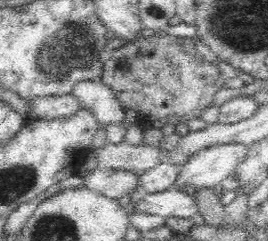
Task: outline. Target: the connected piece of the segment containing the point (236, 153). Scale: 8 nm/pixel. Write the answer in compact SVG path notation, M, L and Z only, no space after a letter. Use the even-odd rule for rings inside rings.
M243 142L222 143L211 146L191 158L178 177L177 185L193 187L217 187L232 177L241 162L245 161L252 146Z

